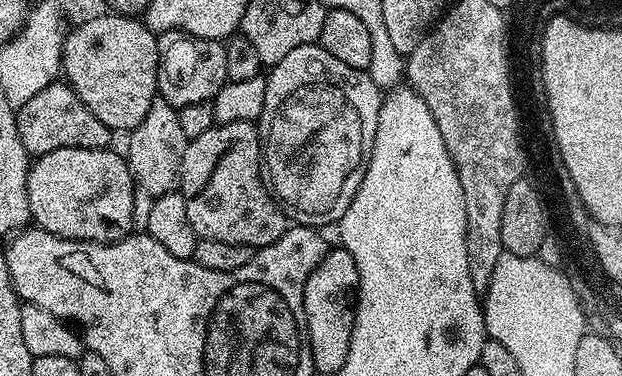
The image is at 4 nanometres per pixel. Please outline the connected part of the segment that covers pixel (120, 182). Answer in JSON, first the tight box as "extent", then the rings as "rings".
{"extent":[28,149,136,243],"rings":[[[56,149],[33,160],[28,177],[30,218],[41,230],[62,239],[85,239],[87,243],[119,243],[135,230],[134,195],[136,184],[130,166],[114,149]]]}

